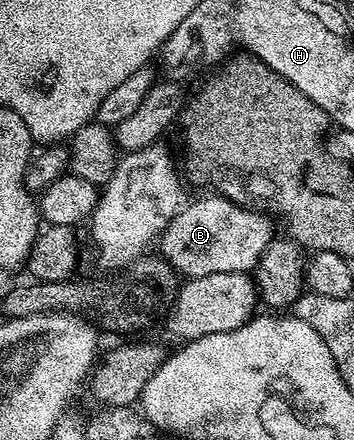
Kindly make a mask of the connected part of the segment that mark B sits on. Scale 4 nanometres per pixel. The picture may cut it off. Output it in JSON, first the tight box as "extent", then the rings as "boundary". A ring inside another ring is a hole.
{"extent":[159,195,275,279],"boundary":[[[209,195],[213,197],[201,197],[198,201],[193,201],[186,204],[184,207],[177,210],[177,214],[169,220],[169,225],[163,232],[161,232],[159,238],[159,249],[160,256],[164,257],[165,262],[169,264],[174,273],[180,275],[182,278],[188,279],[190,277],[202,277],[203,275],[215,275],[219,271],[231,271],[232,273],[249,273],[253,271],[256,265],[260,261],[260,256],[263,255],[263,251],[268,247],[275,239],[275,233],[273,233],[273,225],[264,217],[261,213],[256,213],[256,208],[253,207],[242,207],[237,205],[234,201],[228,201],[226,197],[220,195]]]}

